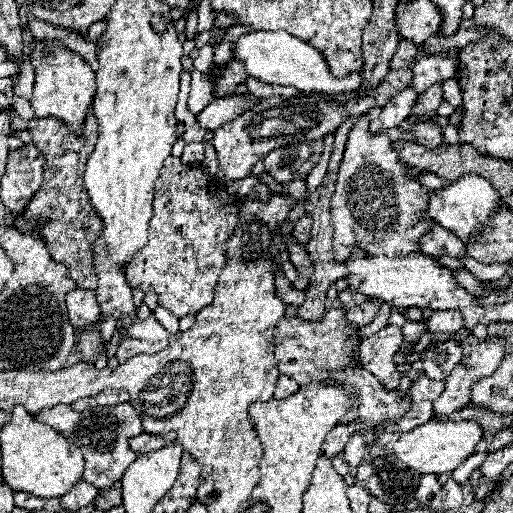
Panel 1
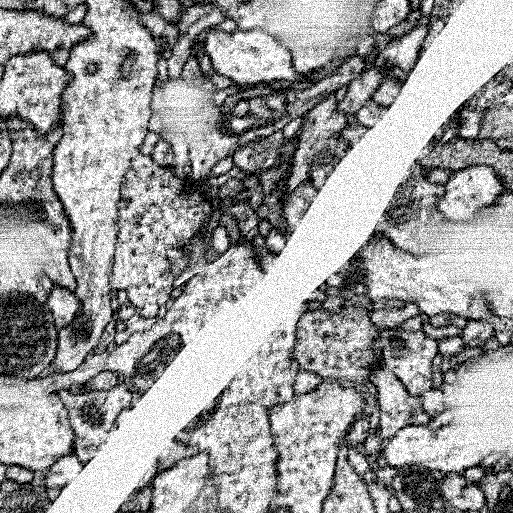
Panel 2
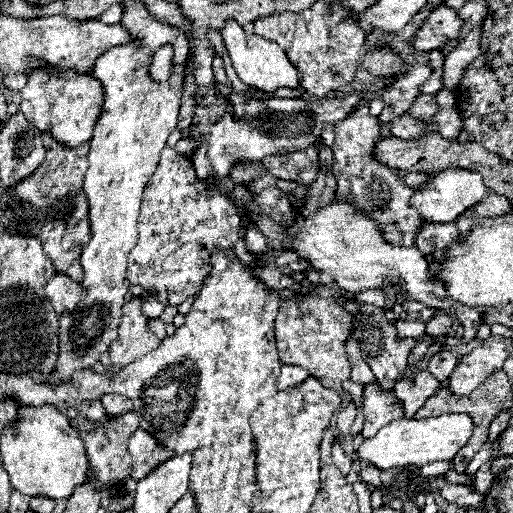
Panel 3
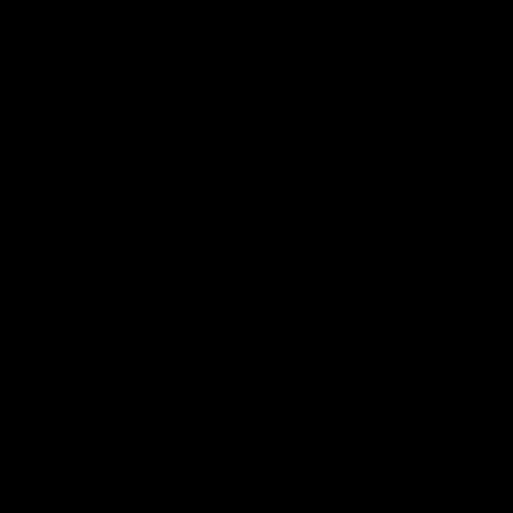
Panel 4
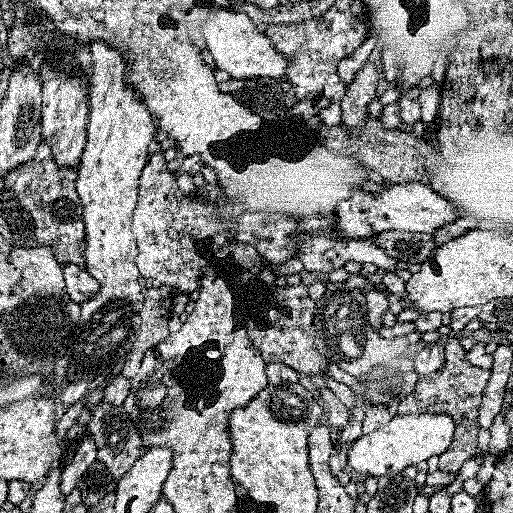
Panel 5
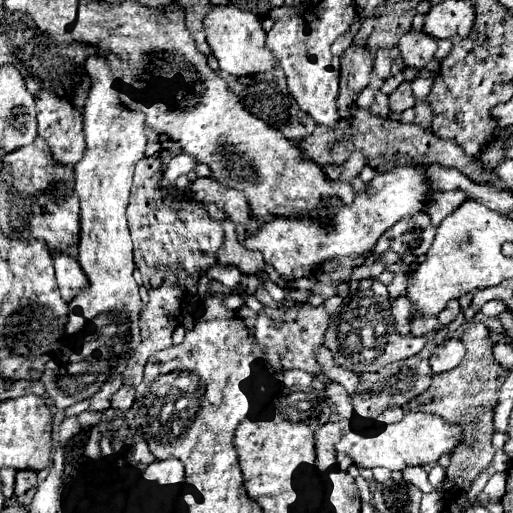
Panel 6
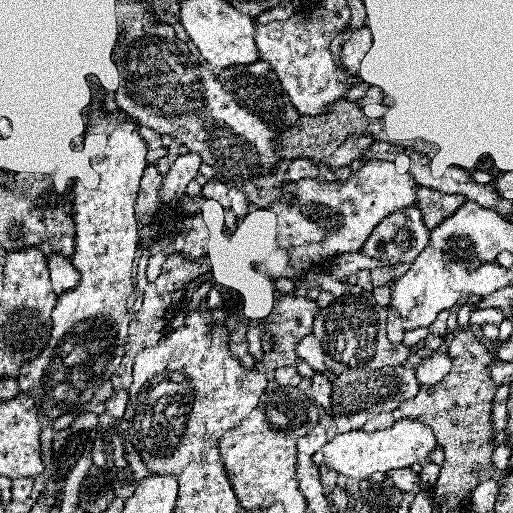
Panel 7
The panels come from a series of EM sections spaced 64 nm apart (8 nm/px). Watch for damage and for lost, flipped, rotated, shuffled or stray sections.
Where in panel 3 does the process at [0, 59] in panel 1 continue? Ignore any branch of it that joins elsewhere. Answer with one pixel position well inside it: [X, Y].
[0, 44]

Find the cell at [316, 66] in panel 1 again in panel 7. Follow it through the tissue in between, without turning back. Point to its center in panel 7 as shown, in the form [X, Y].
[225, 37]

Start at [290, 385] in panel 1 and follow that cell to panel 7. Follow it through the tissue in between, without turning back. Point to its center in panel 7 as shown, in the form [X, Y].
[287, 376]

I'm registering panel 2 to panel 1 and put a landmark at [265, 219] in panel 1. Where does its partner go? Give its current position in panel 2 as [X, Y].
[233, 212]

